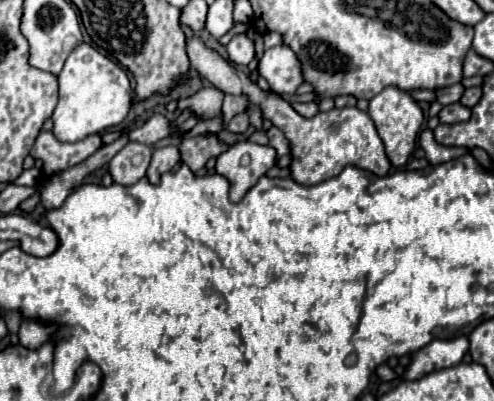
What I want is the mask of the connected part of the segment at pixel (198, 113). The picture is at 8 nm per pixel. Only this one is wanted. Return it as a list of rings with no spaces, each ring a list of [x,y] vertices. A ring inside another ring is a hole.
[[[210,86],[198,90],[194,96],[178,100],[178,108],[190,110],[192,116],[198,120],[210,120],[222,114],[222,100],[224,100],[224,92]]]

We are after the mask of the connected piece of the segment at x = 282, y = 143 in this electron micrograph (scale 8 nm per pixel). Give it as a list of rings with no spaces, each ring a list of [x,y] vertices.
[[[266,132],[268,140],[270,140],[270,146],[276,150],[276,156],[282,158],[284,154],[290,152],[290,146],[288,146],[288,140],[284,138],[282,132]]]

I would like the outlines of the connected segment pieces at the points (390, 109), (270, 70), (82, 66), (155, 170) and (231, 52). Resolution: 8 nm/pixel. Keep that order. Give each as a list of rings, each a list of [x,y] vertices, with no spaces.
[[[384,88],[380,94],[376,94],[370,100],[368,114],[386,146],[388,160],[392,162],[394,168],[402,168],[408,162],[408,158],[416,146],[416,136],[418,136],[422,120],[424,120],[422,108],[416,104],[416,100],[410,98],[408,92],[402,92],[400,88]]]
[[[274,46],[264,50],[258,70],[278,94],[296,94],[304,84],[302,64],[290,46]]]
[[[80,44],[66,60],[60,76],[60,98],[52,114],[54,136],[62,142],[80,142],[90,134],[120,124],[132,106],[132,88],[126,72],[110,56],[88,44]]]
[[[164,146],[164,148],[156,148],[152,154],[152,162],[148,166],[146,178],[150,184],[158,184],[160,176],[164,172],[170,172],[176,164],[180,162],[180,152],[176,146]]]
[[[238,34],[226,46],[228,56],[238,66],[248,66],[254,60],[254,42],[246,34]]]

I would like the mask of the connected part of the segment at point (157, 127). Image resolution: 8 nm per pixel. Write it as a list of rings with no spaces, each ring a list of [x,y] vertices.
[[[154,114],[144,126],[128,130],[126,134],[128,134],[128,140],[152,146],[152,142],[158,142],[164,136],[170,134],[170,124],[168,124],[168,120],[162,114]]]

